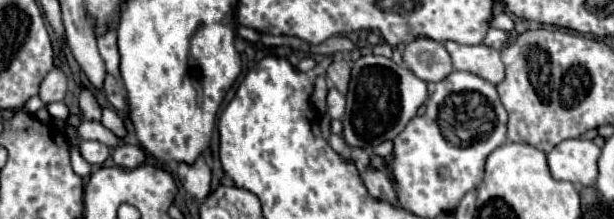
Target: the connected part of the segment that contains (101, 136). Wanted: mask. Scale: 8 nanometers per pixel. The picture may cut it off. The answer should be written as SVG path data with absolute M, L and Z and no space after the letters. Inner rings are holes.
M80 115L78 135L80 135L82 139L96 139L96 141L108 145L110 149L116 149L116 147L122 145L122 139L116 137L110 129L106 129L102 123L98 123L98 121L90 121L90 119L82 117L82 115Z

